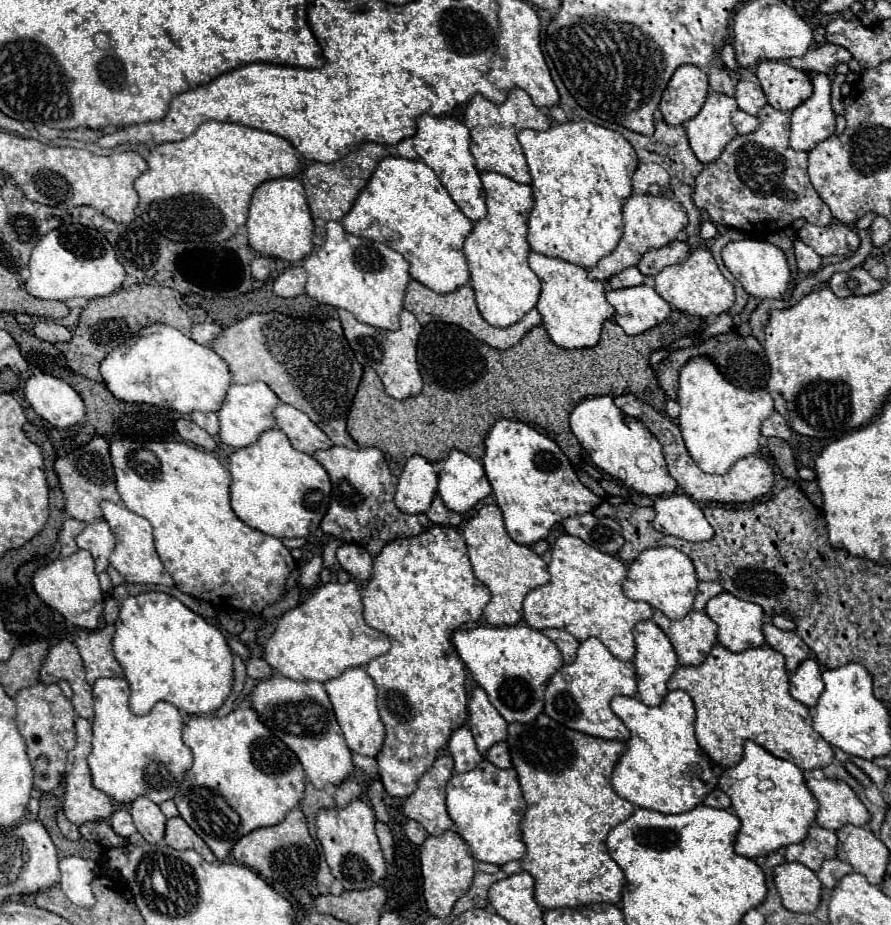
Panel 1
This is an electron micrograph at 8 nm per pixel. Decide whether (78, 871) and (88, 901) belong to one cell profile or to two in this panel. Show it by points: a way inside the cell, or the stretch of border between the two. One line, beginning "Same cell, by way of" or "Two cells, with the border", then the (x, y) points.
Same cell, by way of (87, 900)

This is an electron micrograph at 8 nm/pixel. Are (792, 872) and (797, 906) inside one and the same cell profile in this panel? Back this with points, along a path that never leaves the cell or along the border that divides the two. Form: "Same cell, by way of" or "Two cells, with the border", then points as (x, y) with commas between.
Same cell, by way of (792, 889)

